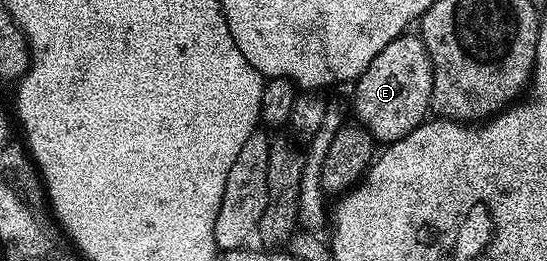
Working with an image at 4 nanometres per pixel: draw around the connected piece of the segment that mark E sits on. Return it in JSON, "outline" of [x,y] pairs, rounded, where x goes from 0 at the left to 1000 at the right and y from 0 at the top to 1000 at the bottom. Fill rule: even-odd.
{"outline":[[[740,126],[729,134],[706,188],[676,234],[676,249],[658,284],[656,303],[649,307],[651,333],[651,456],[653,475],[671,487],[682,536],[689,552],[707,556],[724,548],[735,525],[750,513],[757,490],[768,483],[784,452],[790,406],[790,238],[782,215],[782,192],[775,153],[761,126]]]}

